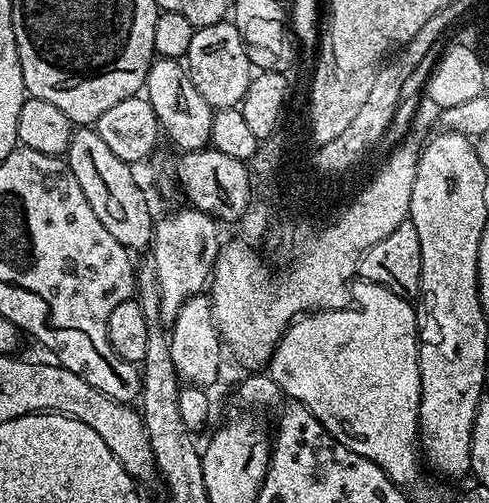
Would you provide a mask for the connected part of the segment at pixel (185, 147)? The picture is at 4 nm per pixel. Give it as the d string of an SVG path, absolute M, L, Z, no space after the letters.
M156 57L149 68L145 97L157 116L160 131L166 141L168 138L176 146L176 151L202 150L210 143L215 110L207 103L205 96L197 92L182 61Z

